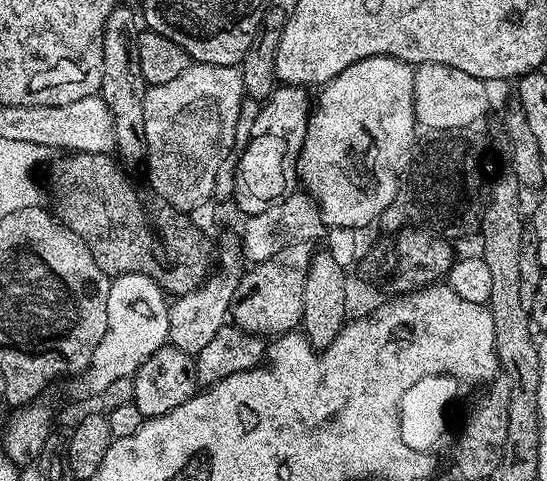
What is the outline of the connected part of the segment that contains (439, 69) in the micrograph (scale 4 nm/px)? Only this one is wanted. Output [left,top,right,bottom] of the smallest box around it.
[414,63,489,131]

